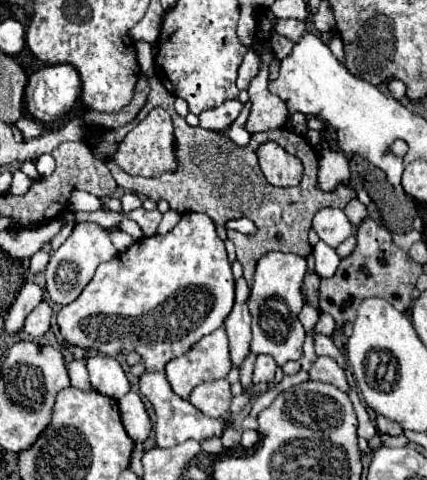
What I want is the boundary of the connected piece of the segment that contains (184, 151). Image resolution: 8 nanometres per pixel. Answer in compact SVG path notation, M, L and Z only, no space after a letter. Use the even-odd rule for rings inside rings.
M137 41L137 59L141 65L141 73L149 75L149 83L151 83L151 93L147 97L147 103L141 111L141 115L149 115L149 111L153 107L163 107L165 111L171 113L173 117L173 125L175 125L175 159L177 159L177 171L169 171L163 173L159 177L153 179L139 179L139 177L129 177L125 175L125 171L113 161L113 153L117 151L117 145L121 143L121 139L133 129L133 123L113 129L113 131L105 131L97 143L91 147L91 153L95 159L101 159L113 179L117 181L119 187L131 191L131 193L143 193L145 197L153 199L153 201L161 201L165 199L169 203L169 209L179 211L179 213L187 213L187 211L203 211L207 213L217 225L225 225L229 219L233 217L249 217L259 231L255 235L243 235L237 231L227 231L227 237L235 243L237 247L237 261L243 265L245 271L245 279L251 287L253 283L253 273L255 273L255 265L259 261L259 257L263 257L269 251L283 251L283 253L295 253L301 257L307 257L313 249L307 243L307 233L311 229L311 219L313 215L323 209L323 207L337 207L343 209L353 197L355 191L349 187L337 187L335 193L327 193L321 191L317 187L317 153L311 149L311 145L305 141L305 137L293 133L293 131L285 131L285 129L273 129L273 131L263 131L257 135L251 135L249 145L239 147L237 143L233 143L225 133L219 131L209 131L209 129L201 129L201 127L191 127L181 115L175 113L173 109L173 101L175 97L163 87L163 83L153 75L153 55L151 55L151 47L145 41ZM267 139L275 139L287 153L297 155L305 167L303 179L297 187L273 187L267 183L267 179L263 177L259 165L257 165L257 155L255 149L257 145L265 143Z

